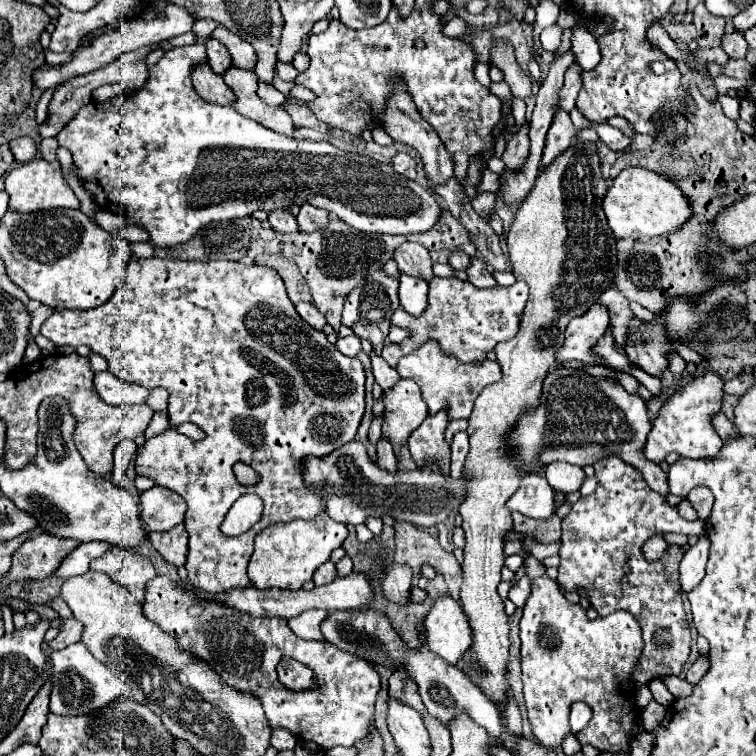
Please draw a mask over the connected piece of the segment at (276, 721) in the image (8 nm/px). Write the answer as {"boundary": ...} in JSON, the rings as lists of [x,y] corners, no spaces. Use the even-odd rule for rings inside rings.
{"boundary":[[[156,576],[146,584],[142,610],[164,632],[174,636],[180,650],[206,662],[224,684],[238,692],[254,694],[262,702],[272,730],[286,728],[300,744],[312,742],[322,752],[328,752],[334,746],[352,748],[372,728],[380,676],[364,658],[344,652],[330,642],[298,638],[288,628],[288,620],[254,618],[222,602],[204,600],[180,588],[168,576]],[[284,658],[294,658],[312,668],[318,688],[302,692],[284,688],[276,676],[276,666]]]}

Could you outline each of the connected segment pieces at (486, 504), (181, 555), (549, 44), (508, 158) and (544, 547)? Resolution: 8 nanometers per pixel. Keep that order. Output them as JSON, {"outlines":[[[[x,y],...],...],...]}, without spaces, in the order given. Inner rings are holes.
{"outlines":[[[[574,142],[564,154],[556,156],[552,164],[548,164],[538,180],[536,186],[530,190],[528,198],[522,202],[522,206],[516,212],[514,224],[508,232],[508,256],[512,262],[512,270],[518,278],[522,278],[530,286],[530,298],[524,308],[520,330],[512,340],[498,342],[494,348],[498,356],[498,364],[502,366],[502,380],[492,384],[490,388],[484,388],[484,392],[478,396],[472,416],[468,418],[468,436],[470,436],[470,452],[464,464],[464,472],[472,476],[468,484],[468,496],[464,504],[460,506],[462,516],[462,528],[466,532],[466,546],[464,546],[464,582],[460,592],[460,604],[464,612],[468,614],[470,626],[474,630],[474,644],[464,654],[464,666],[462,670],[484,690],[484,694],[498,704],[500,710],[504,710],[504,700],[508,694],[508,616],[504,612],[502,598],[498,596],[498,584],[500,584],[500,570],[504,566],[504,532],[512,528],[510,510],[506,508],[508,498],[518,490],[522,482],[522,472],[518,470],[516,462],[508,458],[508,446],[504,442],[504,434],[516,424],[522,408],[536,406],[540,402],[542,392],[542,380],[548,374],[550,366],[556,364],[554,352],[564,342],[564,330],[568,322],[576,316],[582,316],[590,306],[596,304],[598,296],[612,286],[614,270],[616,270],[616,238],[612,236],[612,230],[606,224],[606,216],[602,212],[602,198],[606,192],[606,182],[600,174],[600,156],[598,146],[592,142]],[[476,656],[482,664],[482,668],[488,670],[486,678],[478,678],[476,672],[470,670],[470,660]]],[[[178,524],[176,528],[168,532],[150,532],[152,546],[162,554],[164,560],[168,560],[174,566],[186,564],[188,554],[188,532],[184,530],[184,524]]],[[[552,24],[546,30],[542,30],[542,34],[540,34],[542,48],[548,50],[548,52],[554,52],[562,42],[562,34],[564,34],[564,28],[558,26],[558,24]]],[[[524,122],[508,140],[508,146],[502,154],[502,160],[506,162],[506,168],[520,168],[524,158],[528,156],[528,148],[530,148],[530,140],[528,140],[528,122]]],[[[524,538],[522,544],[524,544],[524,550],[526,550],[530,556],[538,558],[538,560],[544,560],[544,558],[548,558],[548,556],[554,556],[554,554],[558,554],[558,550],[560,550],[560,544],[538,544],[538,542],[534,542],[532,538]]]]}

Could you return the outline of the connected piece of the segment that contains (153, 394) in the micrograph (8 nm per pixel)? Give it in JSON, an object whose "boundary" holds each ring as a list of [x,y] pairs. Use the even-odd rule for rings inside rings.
{"boundary":[[[154,388],[154,390],[150,390],[146,404],[148,404],[154,412],[162,412],[162,410],[167,409],[168,397],[169,394],[164,388]]]}

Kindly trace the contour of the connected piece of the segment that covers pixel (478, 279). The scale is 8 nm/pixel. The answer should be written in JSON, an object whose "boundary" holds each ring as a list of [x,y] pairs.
{"boundary":[[[470,258],[470,266],[466,268],[468,282],[472,282],[476,288],[492,288],[496,286],[492,274],[488,272],[488,266],[480,258]]]}

